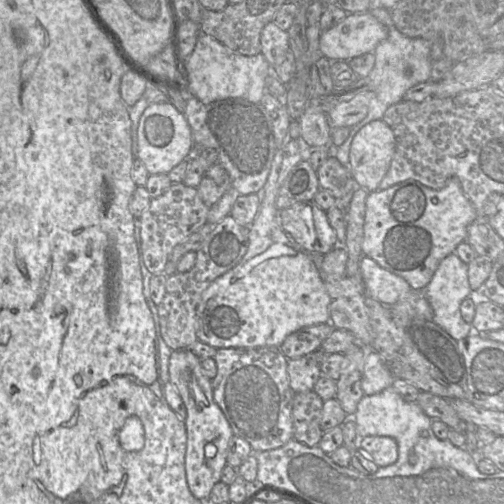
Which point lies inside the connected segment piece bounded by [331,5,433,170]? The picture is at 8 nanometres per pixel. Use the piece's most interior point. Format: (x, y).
(401, 62)

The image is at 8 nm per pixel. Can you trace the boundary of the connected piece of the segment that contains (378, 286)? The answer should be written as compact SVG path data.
M362 256L360 273L366 296L391 306L409 293L412 288L402 277L382 268L373 259Z

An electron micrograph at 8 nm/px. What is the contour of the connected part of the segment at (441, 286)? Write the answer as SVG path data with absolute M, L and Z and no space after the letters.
M456 253L444 258L431 281L423 289L423 293L433 309L433 321L457 341L474 332L472 325L465 322L461 316L460 305L469 297L471 288L468 281L468 264L463 262Z

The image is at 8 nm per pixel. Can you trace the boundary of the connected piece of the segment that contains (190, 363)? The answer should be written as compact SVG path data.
M188 349L172 351L169 358L169 382L175 386L187 409L186 479L189 490L199 500L207 500L213 486L220 481L230 439L234 436L221 408L215 402L213 389L201 366L201 359Z

